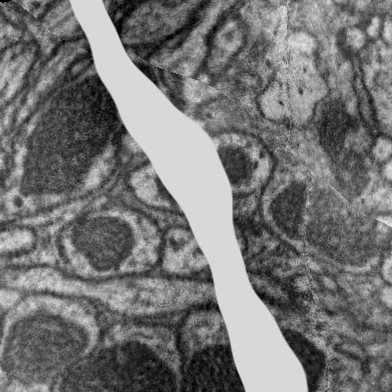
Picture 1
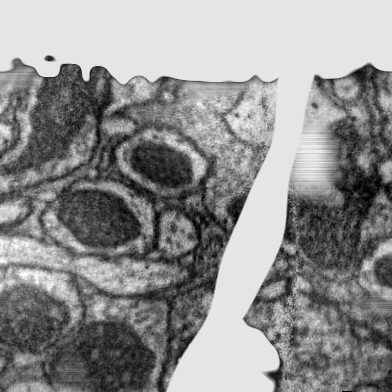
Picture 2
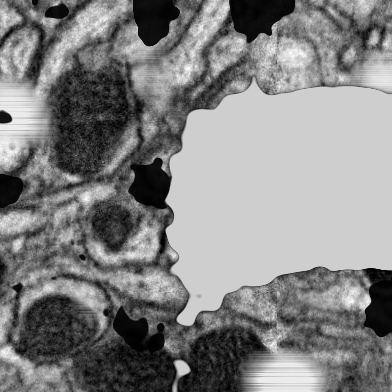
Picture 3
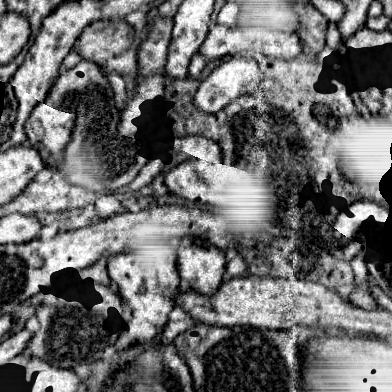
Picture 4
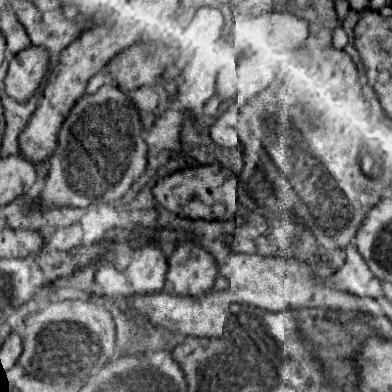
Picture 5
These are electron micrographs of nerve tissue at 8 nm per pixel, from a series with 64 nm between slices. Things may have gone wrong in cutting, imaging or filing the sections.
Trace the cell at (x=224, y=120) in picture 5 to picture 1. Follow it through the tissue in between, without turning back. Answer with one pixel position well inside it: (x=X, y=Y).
(x=247, y=82)

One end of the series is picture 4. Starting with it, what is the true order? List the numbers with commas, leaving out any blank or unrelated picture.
4, 5, 3, 1, 2

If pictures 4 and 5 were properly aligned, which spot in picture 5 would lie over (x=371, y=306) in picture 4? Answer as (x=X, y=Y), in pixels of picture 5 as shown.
(x=362, y=285)

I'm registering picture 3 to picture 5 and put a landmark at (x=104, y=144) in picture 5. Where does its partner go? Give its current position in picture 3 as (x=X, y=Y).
(x=98, y=121)

